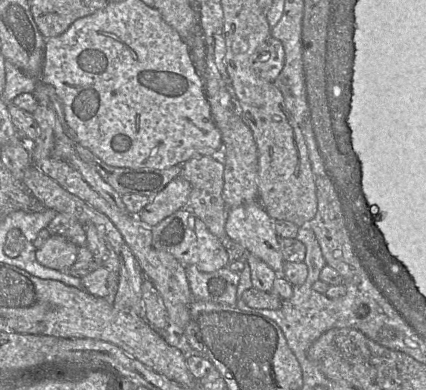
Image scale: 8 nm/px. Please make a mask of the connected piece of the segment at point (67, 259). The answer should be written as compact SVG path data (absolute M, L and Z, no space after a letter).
M51 235L36 250L36 260L41 265L67 272L77 260L78 246L60 235Z

